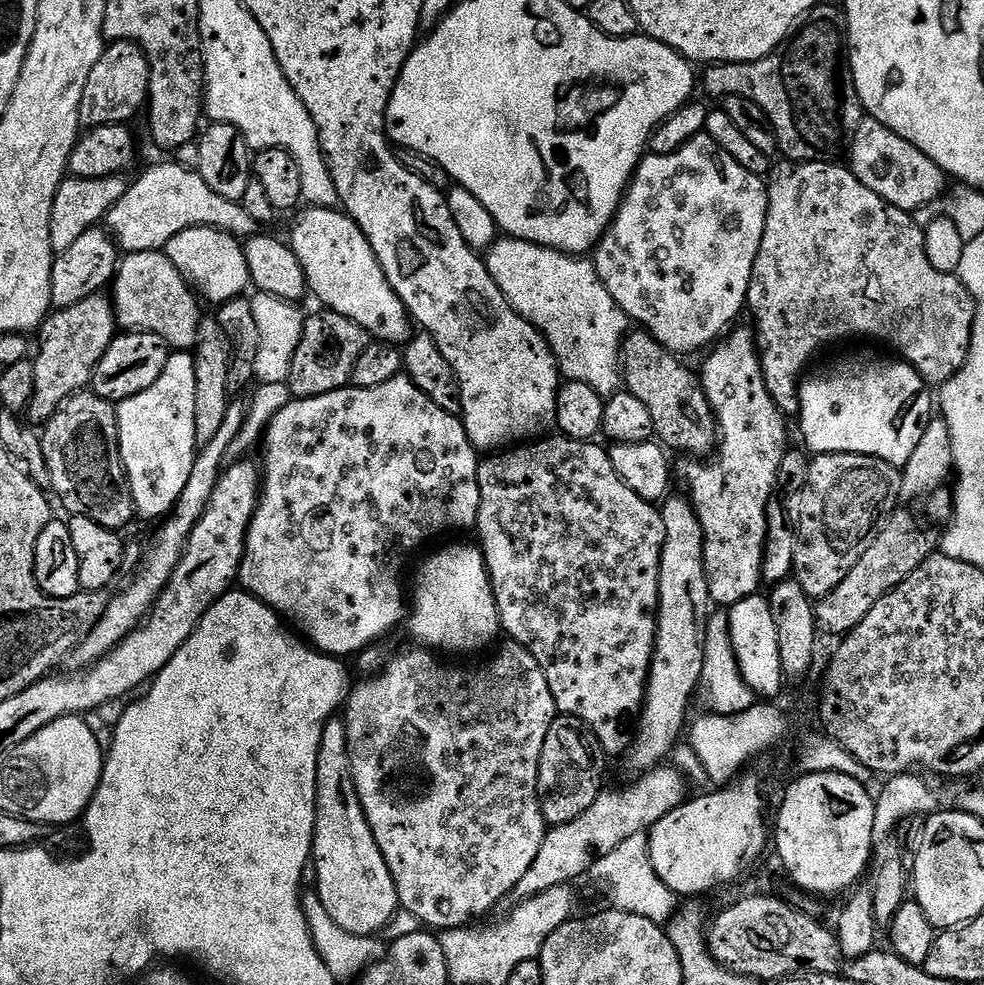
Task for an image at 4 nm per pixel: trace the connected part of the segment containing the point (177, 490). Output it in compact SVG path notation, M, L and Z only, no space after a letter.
M176 350L171 353L154 386L150 390L142 390L142 394L134 394L134 398L126 398L116 404L118 418L118 438L122 462L126 466L128 485L136 503L137 513L148 520L159 521L167 517L176 507L182 490L186 490L186 482L190 482L190 470L194 470L194 462L198 445L194 430L194 362L195 355L188 350Z

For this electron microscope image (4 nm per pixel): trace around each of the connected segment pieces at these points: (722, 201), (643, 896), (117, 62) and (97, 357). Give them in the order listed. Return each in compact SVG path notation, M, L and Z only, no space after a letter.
M695 136L674 154L648 154L640 161L612 225L594 249L596 272L629 321L637 320L663 348L677 354L707 349L737 323L736 315L745 311L767 213L767 183L738 166L714 138Z
M648 832L631 835L611 852L608 863L610 863L610 878L603 878L602 875L595 873L591 879L593 878L592 882L598 889L610 894L613 902L611 905L615 909L641 914L659 924L666 923L665 921L673 916L680 900L676 892L663 882L653 866Z
M132 40L109 43L98 62L94 62L94 70L90 70L90 78L86 78L86 86L82 90L81 129L97 128L113 122L132 122L147 105L149 86L150 66L143 50Z
M97 294L69 308L53 311L38 329L40 349L37 352L35 349L32 360L34 394L26 409L27 419L33 425L43 425L69 396L85 391L92 383L92 371L102 362L102 354L106 354L117 335L116 310L107 295Z

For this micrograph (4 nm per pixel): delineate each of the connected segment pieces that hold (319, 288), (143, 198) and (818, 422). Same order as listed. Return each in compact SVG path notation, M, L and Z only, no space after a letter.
M308 206L300 214L300 221L292 228L290 247L302 262L309 293L316 295L327 311L358 322L369 337L385 344L403 345L413 335L414 324L402 298L390 286L366 234L343 210Z
M156 164L148 168L133 184L129 183L124 189L122 198L109 210L106 217L106 228L116 247L121 253L129 252L159 252L174 238L174 234L182 234L182 230L191 228L217 228L226 234L237 238L247 238L257 235L258 221L250 218L243 203L230 198L222 198L222 194L214 194L210 186L200 177L199 172L183 168L180 164Z
M899 358L892 360L844 360L821 372L813 371L800 386L800 432L812 454L849 452L882 458L903 466L918 447L922 434L934 417L934 392L910 365Z

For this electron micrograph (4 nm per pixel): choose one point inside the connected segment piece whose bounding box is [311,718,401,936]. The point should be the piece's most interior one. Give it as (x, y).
(355, 885)

